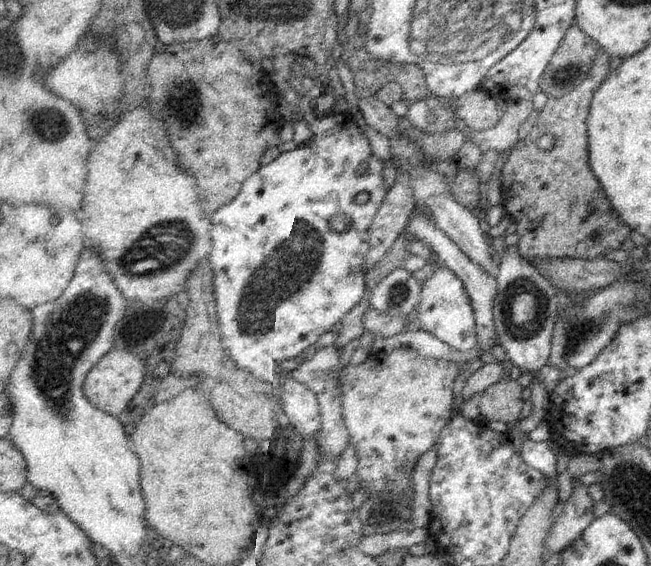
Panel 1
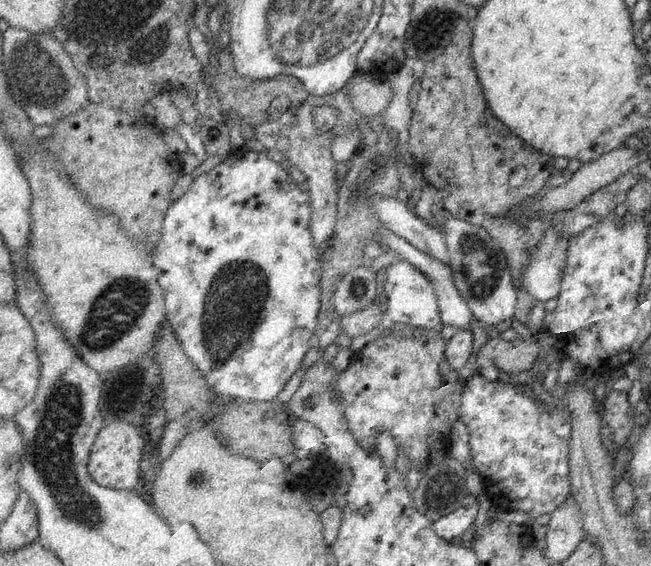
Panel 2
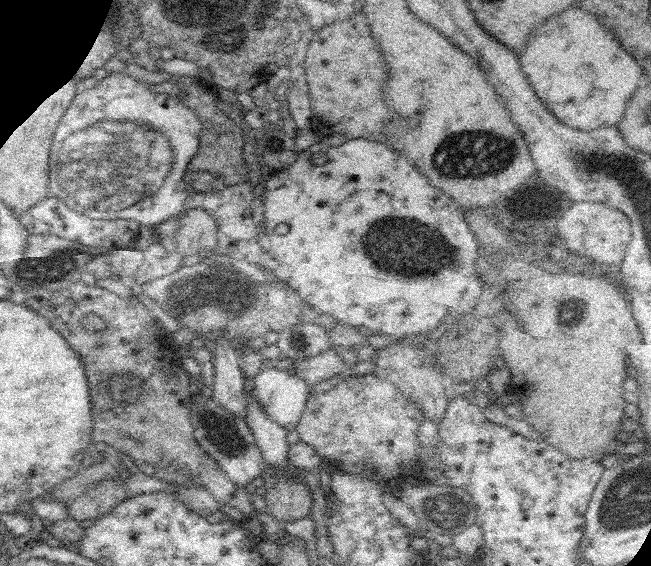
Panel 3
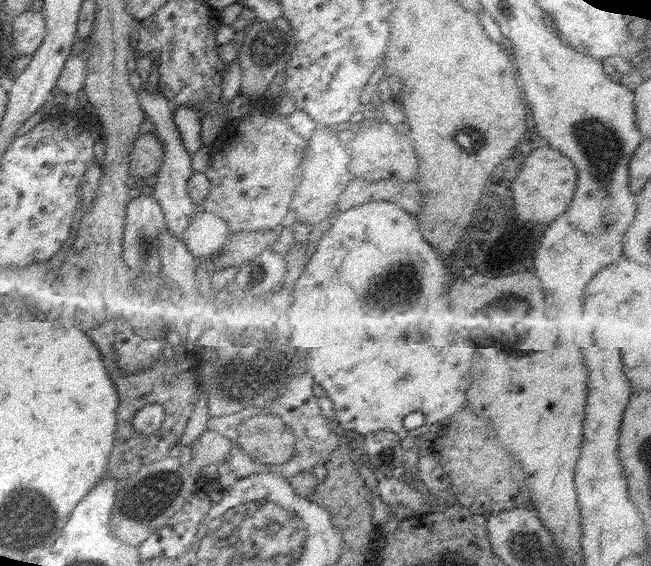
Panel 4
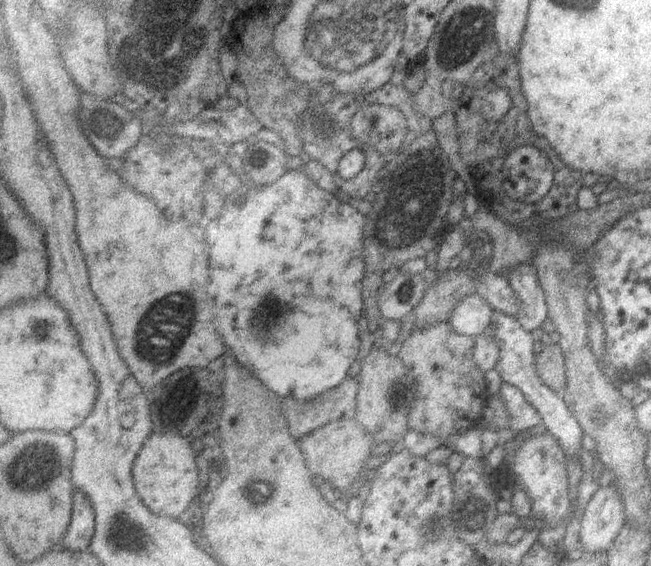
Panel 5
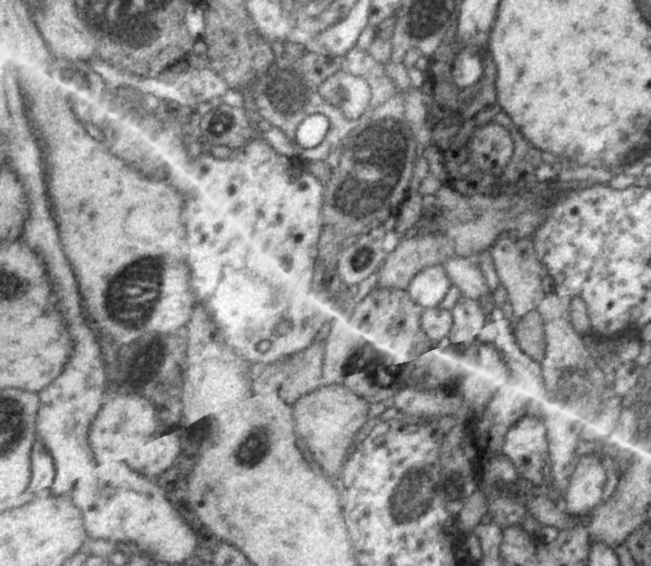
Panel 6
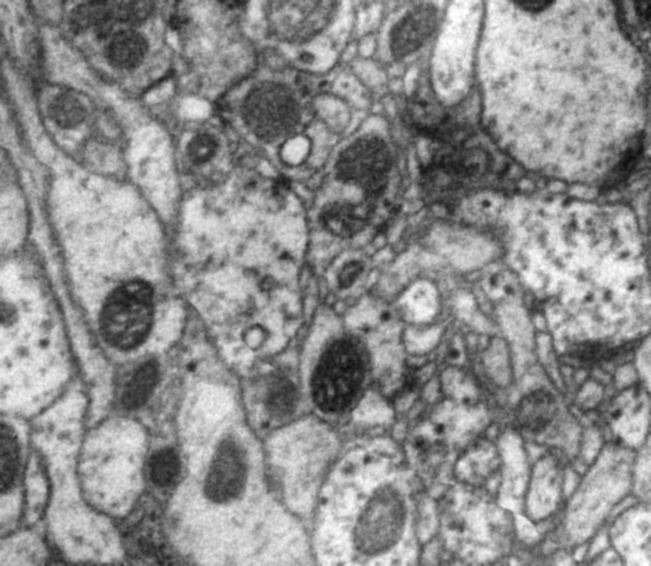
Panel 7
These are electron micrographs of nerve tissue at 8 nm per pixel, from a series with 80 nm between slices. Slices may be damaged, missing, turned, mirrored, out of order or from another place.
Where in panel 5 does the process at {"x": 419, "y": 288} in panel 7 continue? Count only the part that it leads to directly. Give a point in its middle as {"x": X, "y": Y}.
{"x": 473, "y": 317}

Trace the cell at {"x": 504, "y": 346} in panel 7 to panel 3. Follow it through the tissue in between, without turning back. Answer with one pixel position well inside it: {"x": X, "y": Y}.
{"x": 288, "y": 501}

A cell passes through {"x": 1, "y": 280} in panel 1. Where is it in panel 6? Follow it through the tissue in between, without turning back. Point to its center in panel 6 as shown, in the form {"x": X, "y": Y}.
{"x": 0, "y": 310}

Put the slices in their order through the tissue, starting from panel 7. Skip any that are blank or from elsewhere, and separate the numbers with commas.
7, 6, 5, 4, 3, 2, 1

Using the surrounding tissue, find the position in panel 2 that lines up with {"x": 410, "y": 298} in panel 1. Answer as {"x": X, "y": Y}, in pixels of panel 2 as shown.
{"x": 367, "y": 296}

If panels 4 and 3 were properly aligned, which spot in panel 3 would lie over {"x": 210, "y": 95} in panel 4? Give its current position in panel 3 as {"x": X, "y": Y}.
{"x": 368, "y": 513}

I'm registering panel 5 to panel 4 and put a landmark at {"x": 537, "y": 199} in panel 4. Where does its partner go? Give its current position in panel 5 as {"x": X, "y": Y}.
{"x": 164, "y": 460}

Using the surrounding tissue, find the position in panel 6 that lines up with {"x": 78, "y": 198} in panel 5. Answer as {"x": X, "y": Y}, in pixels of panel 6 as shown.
{"x": 49, "y": 159}

